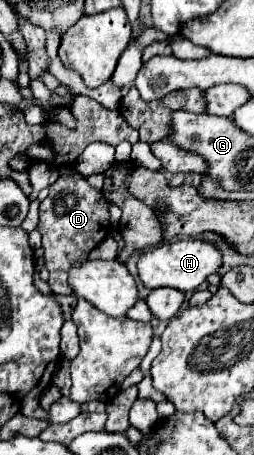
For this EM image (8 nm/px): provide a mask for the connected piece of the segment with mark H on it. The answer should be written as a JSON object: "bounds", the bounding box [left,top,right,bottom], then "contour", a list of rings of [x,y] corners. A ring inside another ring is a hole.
{"bounds":[137,240,221,292],"contour":[[[177,240],[163,242],[157,248],[141,254],[137,262],[139,278],[145,288],[175,288],[179,292],[193,292],[199,288],[199,284],[205,282],[209,274],[215,274],[221,266],[221,252],[211,244],[203,240]]]}

